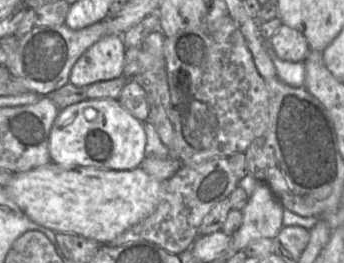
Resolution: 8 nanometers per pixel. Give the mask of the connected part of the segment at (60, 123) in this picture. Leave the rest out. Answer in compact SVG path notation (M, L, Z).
M111 98L86 99L60 109L49 136L51 162L64 166L134 169L145 157L145 146L143 123Z

